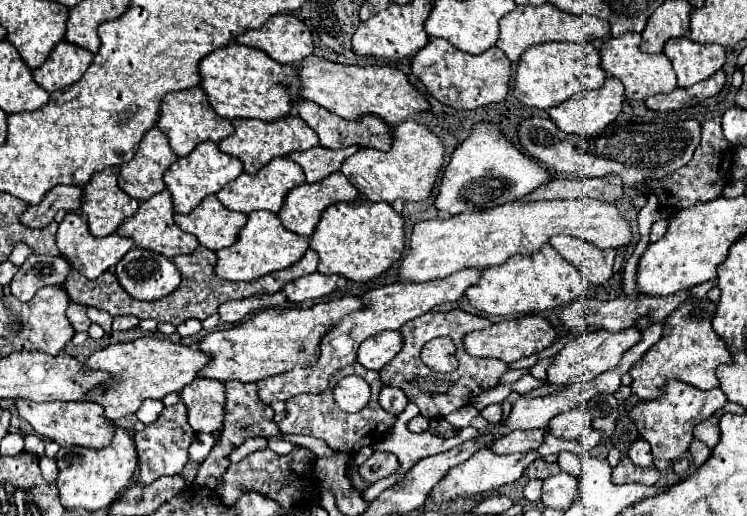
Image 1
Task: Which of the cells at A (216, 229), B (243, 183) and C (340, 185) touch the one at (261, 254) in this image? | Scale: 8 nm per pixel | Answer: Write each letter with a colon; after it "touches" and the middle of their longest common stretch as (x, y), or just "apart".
A: touches (236, 237)
B: touches (262, 210)
C: touches (289, 229)

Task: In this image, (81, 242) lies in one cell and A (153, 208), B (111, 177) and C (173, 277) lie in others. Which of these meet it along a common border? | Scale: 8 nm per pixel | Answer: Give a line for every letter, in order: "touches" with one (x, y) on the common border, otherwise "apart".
A: touches (127, 237)
B: touches (91, 232)
C: touches (124, 255)

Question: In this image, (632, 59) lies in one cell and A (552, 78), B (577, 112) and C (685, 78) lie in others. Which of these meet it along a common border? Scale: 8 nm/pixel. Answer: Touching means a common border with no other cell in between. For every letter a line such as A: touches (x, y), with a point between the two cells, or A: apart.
A: touches (601, 64)
B: touches (621, 83)
C: touches (672, 67)

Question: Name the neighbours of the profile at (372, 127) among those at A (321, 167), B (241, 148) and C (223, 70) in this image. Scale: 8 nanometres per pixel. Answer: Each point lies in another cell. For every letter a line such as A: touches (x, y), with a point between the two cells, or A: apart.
A: touches (340, 147)
B: touches (308, 125)
C: touches (292, 105)

